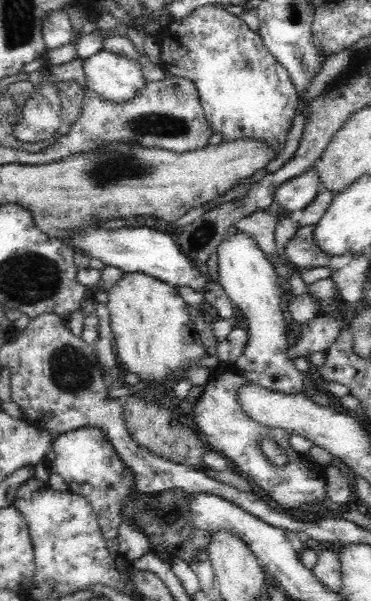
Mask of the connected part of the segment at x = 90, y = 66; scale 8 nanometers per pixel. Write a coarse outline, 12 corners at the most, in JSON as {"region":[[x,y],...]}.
{"region":[[98,51],[83,60],[87,86],[116,103],[132,99],[152,70]]}

